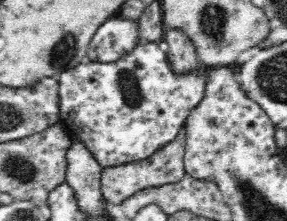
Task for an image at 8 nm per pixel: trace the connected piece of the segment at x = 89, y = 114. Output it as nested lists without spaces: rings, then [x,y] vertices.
[[[151,41],[140,42],[130,53],[127,53],[116,61],[108,61],[107,63],[103,63],[102,61],[90,61],[89,63],[78,64],[62,72],[57,76],[57,79],[59,81],[60,94],[59,112],[61,113],[58,121],[59,126],[63,127],[65,132],[69,132],[69,136],[72,135],[72,133],[77,133],[77,136],[81,138],[82,142],[85,142],[86,148],[90,150],[102,169],[111,168],[111,166],[115,165],[131,164],[133,161],[147,160],[153,153],[159,152],[164,145],[175,140],[177,133],[186,124],[191,109],[194,109],[196,105],[203,100],[205,85],[207,84],[206,71],[203,69],[199,70],[196,74],[176,74],[172,70],[172,65],[169,63],[168,54],[165,51],[164,45],[152,43]]]

